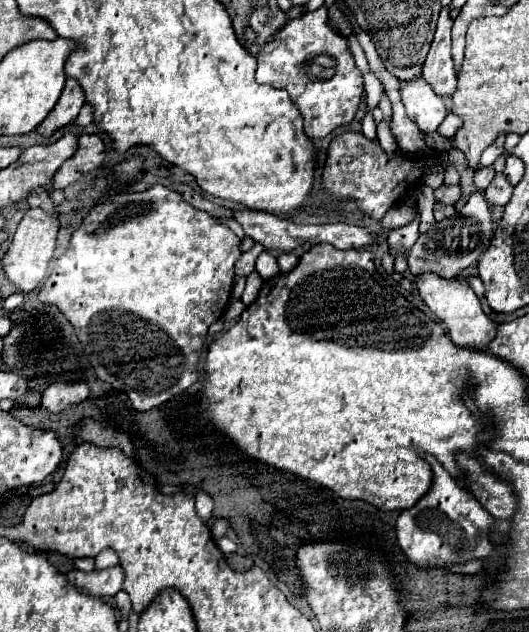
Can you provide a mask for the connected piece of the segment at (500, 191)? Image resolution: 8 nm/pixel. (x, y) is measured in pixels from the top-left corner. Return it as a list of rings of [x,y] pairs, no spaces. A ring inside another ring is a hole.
[[[497,174],[485,190],[485,199],[492,205],[505,206],[512,196],[513,189],[503,174]]]

